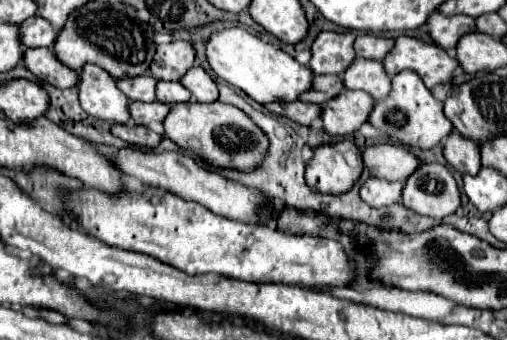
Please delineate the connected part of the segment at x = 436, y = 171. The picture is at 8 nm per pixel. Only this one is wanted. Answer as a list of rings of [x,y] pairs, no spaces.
[[[422,164],[406,180],[402,204],[416,214],[440,220],[460,208],[458,184],[446,166]]]

